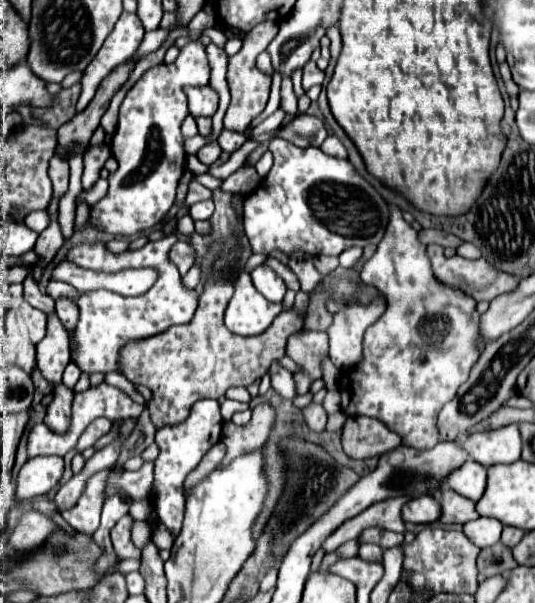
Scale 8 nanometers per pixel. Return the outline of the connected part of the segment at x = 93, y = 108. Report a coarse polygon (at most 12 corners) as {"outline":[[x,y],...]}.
{"outline":[[118,66],[96,96],[58,128],[58,154],[74,142],[88,146],[114,92],[132,66]]}

